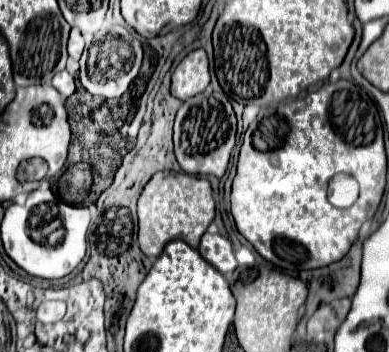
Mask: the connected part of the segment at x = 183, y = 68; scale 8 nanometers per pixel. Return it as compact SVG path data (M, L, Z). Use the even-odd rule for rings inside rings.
M203 49L191 51L173 71L171 75L171 93L185 101L205 91L209 85L209 63L207 53Z

